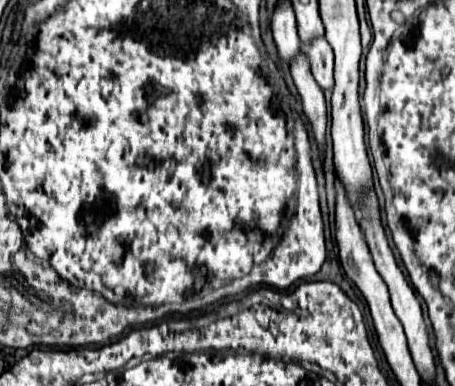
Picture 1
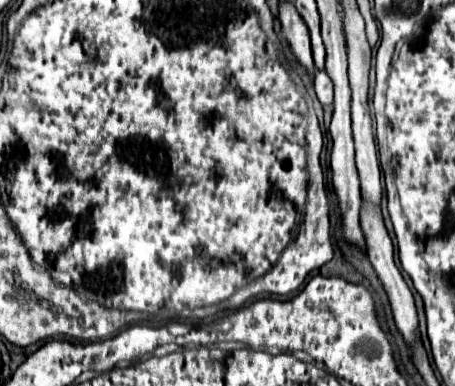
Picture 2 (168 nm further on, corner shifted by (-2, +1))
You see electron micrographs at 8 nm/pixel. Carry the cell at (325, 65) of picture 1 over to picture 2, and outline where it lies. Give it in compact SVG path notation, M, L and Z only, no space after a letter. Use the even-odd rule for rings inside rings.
M322 69L322 71L316 73L314 89L316 89L318 101L320 101L322 105L330 105L330 103L332 103L332 99L334 99L334 85L332 85L332 79L328 77L326 69Z

